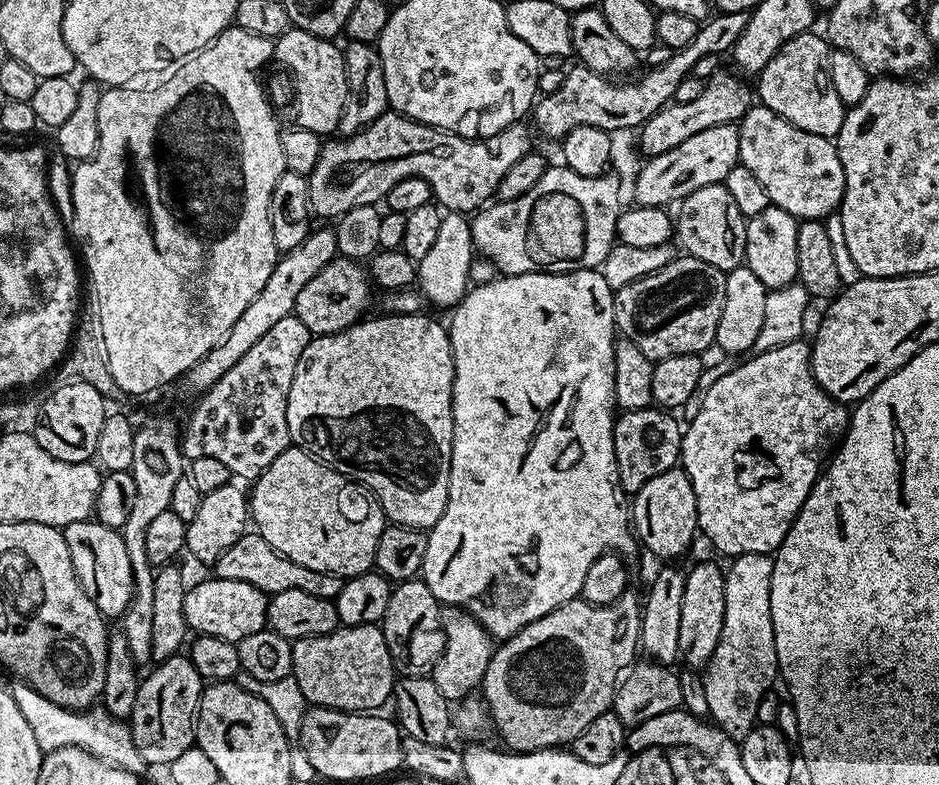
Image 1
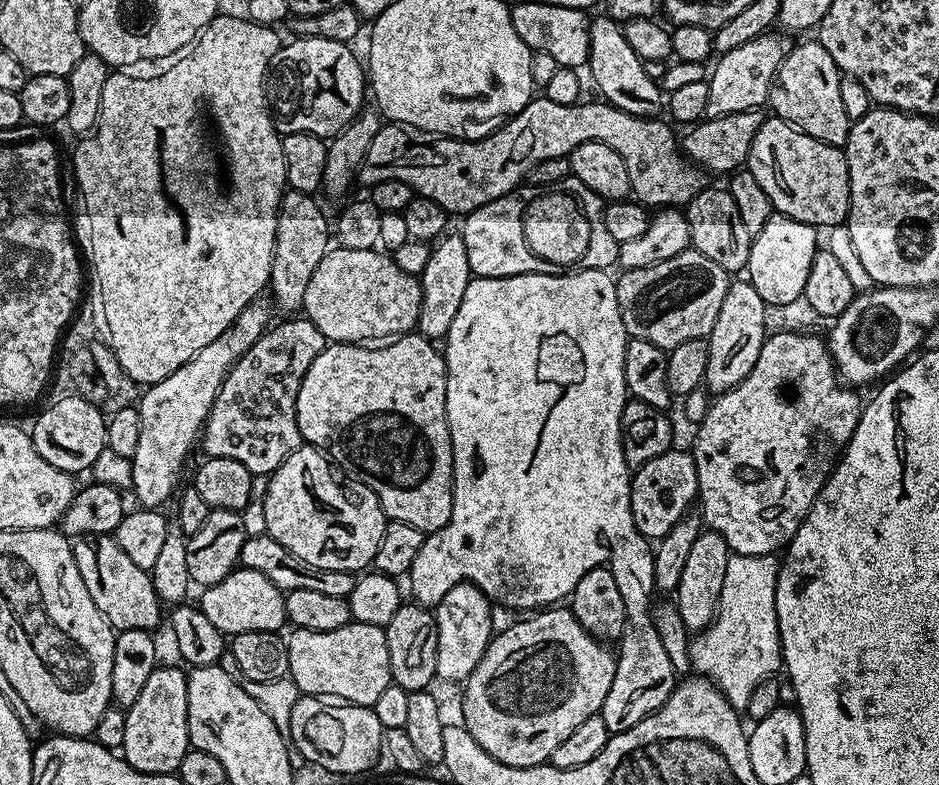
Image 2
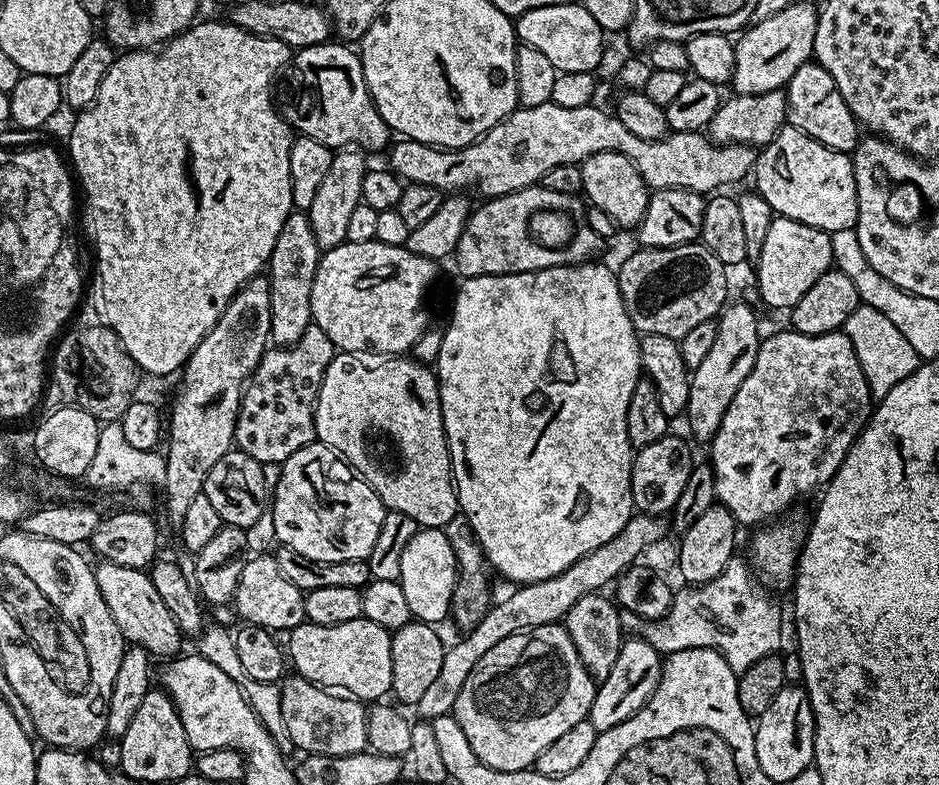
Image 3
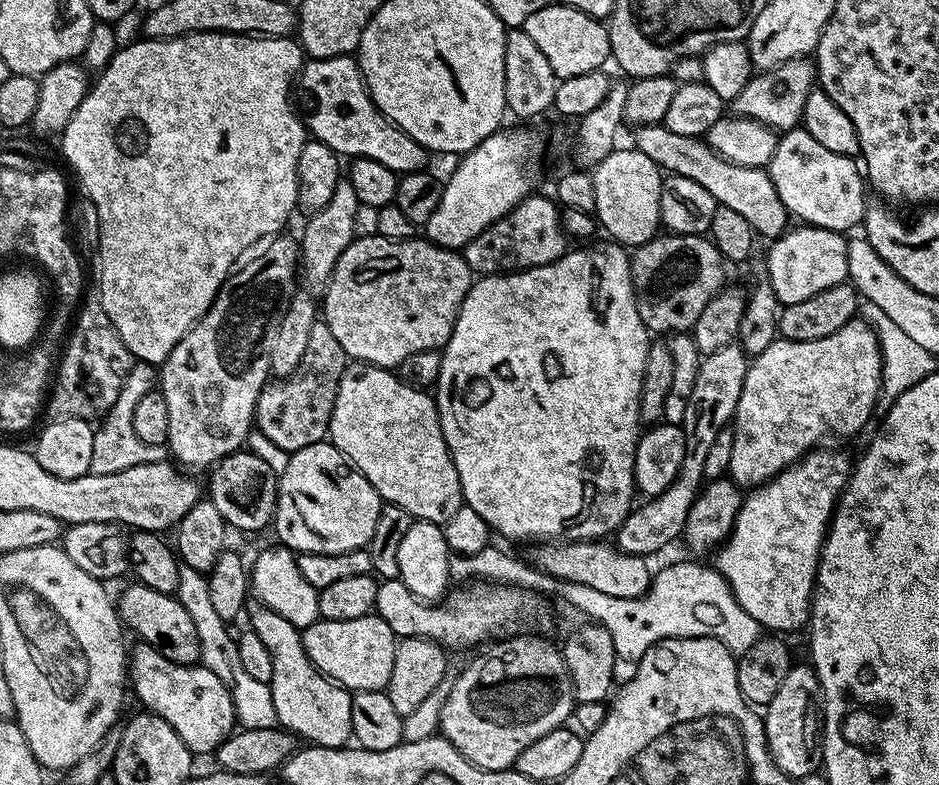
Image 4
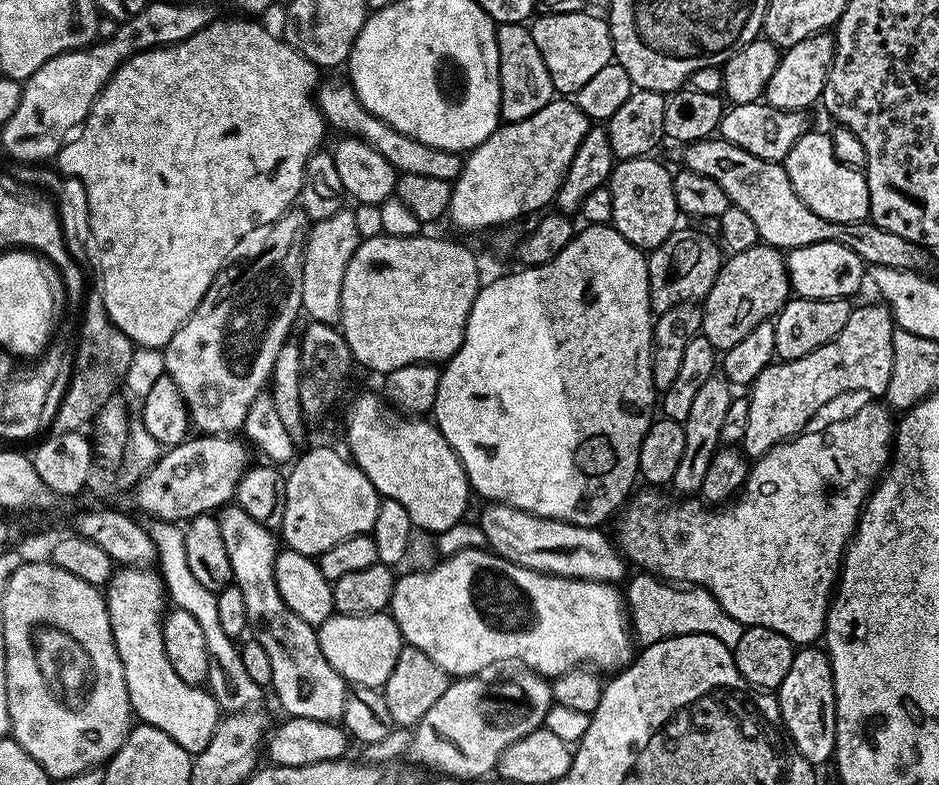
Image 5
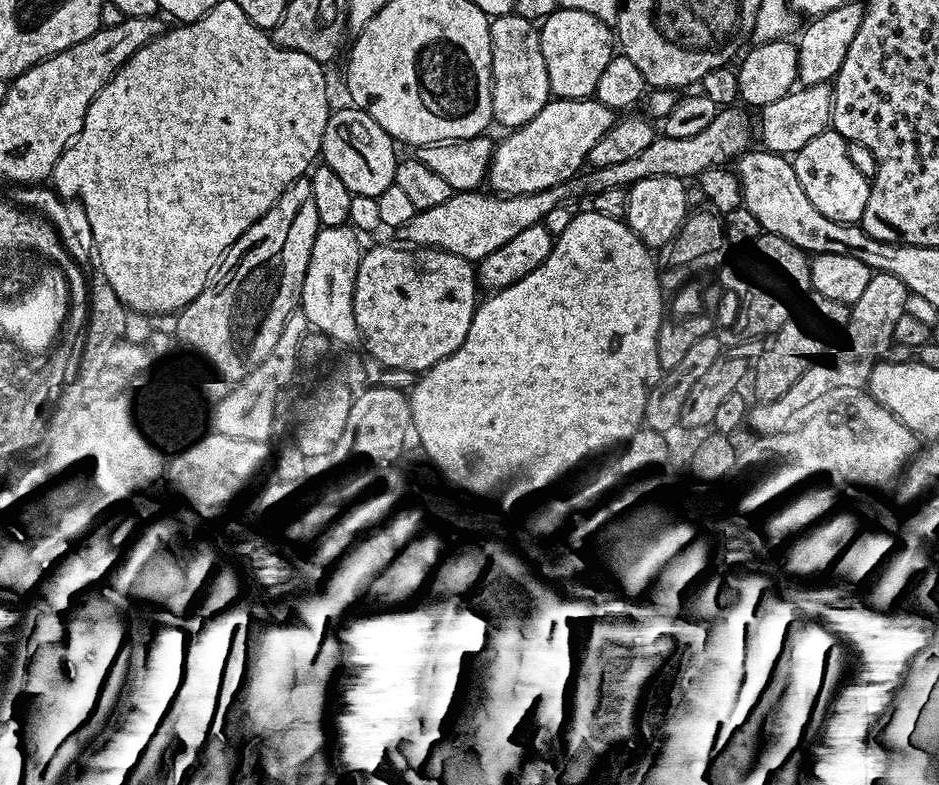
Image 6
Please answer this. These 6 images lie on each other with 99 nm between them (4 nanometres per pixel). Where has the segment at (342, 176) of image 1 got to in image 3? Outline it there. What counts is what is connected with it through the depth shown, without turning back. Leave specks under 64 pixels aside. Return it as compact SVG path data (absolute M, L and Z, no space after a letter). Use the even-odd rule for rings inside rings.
M551 102L529 108L520 106L465 148L435 148L433 144L400 138L397 144L395 141L391 145L387 163L401 181L409 184L434 186L445 194L468 194L471 188L477 188L484 198L505 196L539 185L546 170L554 170L554 166L579 164L603 152L620 152L630 158L652 190L681 188L712 194L723 189L720 188L723 184L736 184L753 175L758 155L755 147L717 144L703 131L669 131L660 140L647 141L630 134L611 111L603 112L595 106L592 102L574 109Z

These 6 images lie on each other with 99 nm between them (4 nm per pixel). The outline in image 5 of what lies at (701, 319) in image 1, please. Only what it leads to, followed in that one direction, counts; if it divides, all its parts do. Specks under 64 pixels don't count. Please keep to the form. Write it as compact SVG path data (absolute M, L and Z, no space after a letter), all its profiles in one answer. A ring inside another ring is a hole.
M681 227L672 232L662 246L651 249L648 257L648 289L653 313L668 314L671 308L679 304L688 304L691 300L703 301L704 295L714 286L714 278L722 263L722 248L715 239L703 236L692 228Z

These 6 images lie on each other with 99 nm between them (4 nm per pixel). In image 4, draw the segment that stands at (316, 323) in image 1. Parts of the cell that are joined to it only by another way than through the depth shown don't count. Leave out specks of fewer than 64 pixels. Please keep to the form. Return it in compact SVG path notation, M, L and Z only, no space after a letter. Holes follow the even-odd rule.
M379 234L374 236L361 236L352 241L350 246L346 246L346 250L338 258L338 262L332 271L332 277L328 279L328 287L322 293L324 306L322 302L322 320L330 326L334 338L338 338L338 342L342 345L342 350L346 350L346 354L353 361L361 364L373 364L379 368L395 369L406 358L410 358L410 354L418 354L419 352L434 352L443 349L447 344L450 334L456 325L456 319L460 313L462 302L466 298L466 294L474 283L474 274L468 268L463 255L459 251L451 248L440 248L437 244L432 244L426 238L413 238L410 240L391 240Z

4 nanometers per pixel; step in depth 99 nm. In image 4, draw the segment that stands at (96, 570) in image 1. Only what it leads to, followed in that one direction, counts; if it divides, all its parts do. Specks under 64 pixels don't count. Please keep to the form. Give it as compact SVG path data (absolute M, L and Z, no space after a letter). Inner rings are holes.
M132 582L121 594L120 600L118 596L118 611L121 621L129 629L132 627L143 643L152 645L158 650L158 654L162 654L172 664L196 664L199 661L198 630L194 630L194 622L190 619L190 614L186 614L186 606L182 606L175 595Z

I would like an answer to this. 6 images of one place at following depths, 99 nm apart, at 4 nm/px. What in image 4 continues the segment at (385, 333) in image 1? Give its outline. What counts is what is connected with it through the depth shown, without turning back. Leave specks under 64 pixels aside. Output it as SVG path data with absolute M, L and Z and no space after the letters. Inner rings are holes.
M359 362L349 363L338 382L338 390L334 398L334 410L330 414L330 422L328 423L327 439L344 455L344 459L352 467L357 468L368 479L370 486L380 495L381 501L402 506L402 510L409 512L417 521L425 520L428 524L443 526L448 519L454 517L454 512L458 510L462 503L458 470L454 466L452 455L448 453L446 438L440 429L440 415L436 409L435 399L425 389L418 388L415 384L408 383L407 380L401 380L399 375L391 368L379 368L373 364L361 364Z

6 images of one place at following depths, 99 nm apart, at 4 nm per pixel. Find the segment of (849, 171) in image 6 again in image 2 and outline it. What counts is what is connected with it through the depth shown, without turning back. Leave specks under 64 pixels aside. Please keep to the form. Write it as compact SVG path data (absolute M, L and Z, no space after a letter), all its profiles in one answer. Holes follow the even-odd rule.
M775 114L761 119L758 134L754 134L754 142L750 146L750 154L746 161L747 171L754 174L758 186L766 190L766 198L770 198L773 209L781 216L789 216L803 224L813 226L840 226L848 219L848 163L843 151L834 145L819 141L796 128L790 122Z

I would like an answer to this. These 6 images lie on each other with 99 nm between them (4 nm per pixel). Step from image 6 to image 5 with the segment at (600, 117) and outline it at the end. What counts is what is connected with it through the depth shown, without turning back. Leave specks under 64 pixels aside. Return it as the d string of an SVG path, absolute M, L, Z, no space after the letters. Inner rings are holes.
M554 98L549 104L542 106L538 114L530 114L530 118L525 120L501 123L490 134L490 138L467 153L466 159L461 163L460 173L451 181L452 193L447 219L452 220L453 226L464 232L480 232L483 228L496 230L501 226L511 225L519 216L547 209L555 201L561 179L567 174L568 167L574 160L575 150L585 138L589 127L588 116L568 98Z

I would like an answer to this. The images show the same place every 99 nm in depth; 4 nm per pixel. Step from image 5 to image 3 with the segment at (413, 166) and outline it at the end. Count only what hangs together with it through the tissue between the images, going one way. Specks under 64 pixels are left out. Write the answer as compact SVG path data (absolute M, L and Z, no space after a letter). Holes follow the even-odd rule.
M329 42L327 44L319 44L318 46L310 46L309 48L299 49L295 53L294 56L294 64L296 60L296 92L300 95L300 109L296 112L296 117L291 117L290 124L293 129L299 135L309 136L310 138L318 138L318 142L322 142L327 146L327 148L333 150L339 150L341 148L347 148L349 146L359 146L361 149L367 150L369 153L372 152L380 152L383 153L385 149L389 147L390 139L388 140L388 136L390 137L390 129L382 117L378 114L378 110L374 106L374 102L372 101L372 95L370 94L370 90L366 86L366 78L362 74L362 62L360 61L359 55L355 51L352 52L347 43L344 42Z

